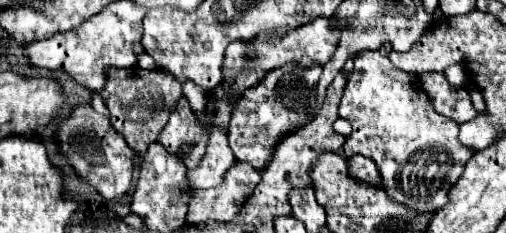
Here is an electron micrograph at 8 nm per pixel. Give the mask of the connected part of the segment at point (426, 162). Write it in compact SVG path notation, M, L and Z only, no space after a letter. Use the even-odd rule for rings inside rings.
M384 45L376 51L356 53L354 57L354 69L340 103L340 117L352 125L344 153L346 157L360 153L374 159L384 179L384 189L394 201L416 211L436 211L448 201L450 177L466 165L474 151L458 141L458 123L442 117L434 109L418 77L396 69L386 53L388 47ZM406 163L414 163L414 173L408 183L402 179L402 167Z

